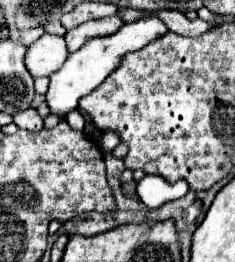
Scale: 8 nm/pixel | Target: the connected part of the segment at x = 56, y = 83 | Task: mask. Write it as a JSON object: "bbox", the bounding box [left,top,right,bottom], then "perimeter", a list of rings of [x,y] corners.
{"bbox":[46,17,166,115],"perimeter":[[[146,17],[146,19],[134,21],[134,23],[124,23],[120,27],[120,31],[116,31],[114,35],[94,37],[94,39],[86,41],[78,51],[68,55],[68,59],[64,61],[64,65],[56,73],[50,75],[50,87],[46,93],[46,103],[50,105],[50,111],[58,113],[58,115],[68,115],[72,109],[78,107],[80,97],[88,95],[110,73],[114,73],[120,67],[122,57],[126,53],[138,51],[162,35],[166,35],[166,25],[158,17]]]}

